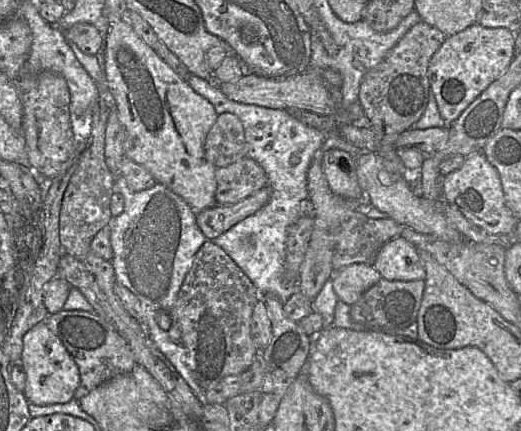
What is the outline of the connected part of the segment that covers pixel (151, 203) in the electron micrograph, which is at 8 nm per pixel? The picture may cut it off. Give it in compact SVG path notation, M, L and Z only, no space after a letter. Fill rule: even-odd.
M119 174L115 178L115 191L124 196L124 210L113 219L111 217L111 221L108 224L111 230L110 242L113 250L111 263L114 267L116 282L128 288L138 297L142 308L141 326L156 347L175 367L194 394L202 403L205 403L203 399L205 390L197 384L186 364L186 350L181 341L180 329L176 323L172 322L168 330L163 330L156 322L158 310L163 309L169 312L173 308L185 276L192 266L195 254L208 240L196 223L197 213L183 198L160 183L156 183L149 189L135 192L130 189L126 179Z

